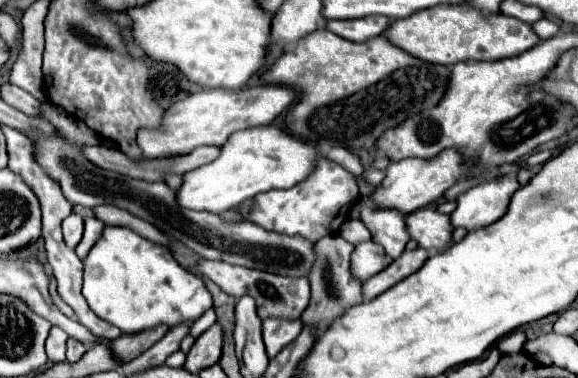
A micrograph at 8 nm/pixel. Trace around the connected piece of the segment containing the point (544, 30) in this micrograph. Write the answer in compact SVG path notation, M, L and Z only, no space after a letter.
M539 20L539 22L535 22L533 24L533 30L539 34L539 38L551 38L551 36L555 36L557 32L559 32L559 24L555 24L553 20Z

